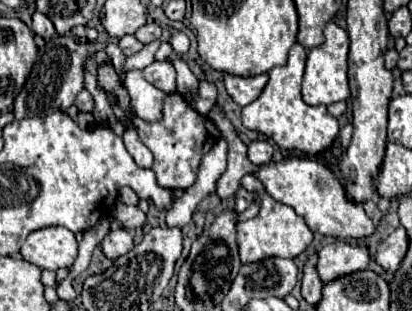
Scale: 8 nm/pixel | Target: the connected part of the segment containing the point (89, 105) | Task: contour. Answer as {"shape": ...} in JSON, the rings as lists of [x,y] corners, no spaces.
{"shape":[[[83,89],[83,91],[77,95],[75,107],[77,107],[79,111],[83,111],[83,113],[91,113],[91,111],[93,111],[93,97],[91,97],[91,93],[89,93],[87,89]]]}

